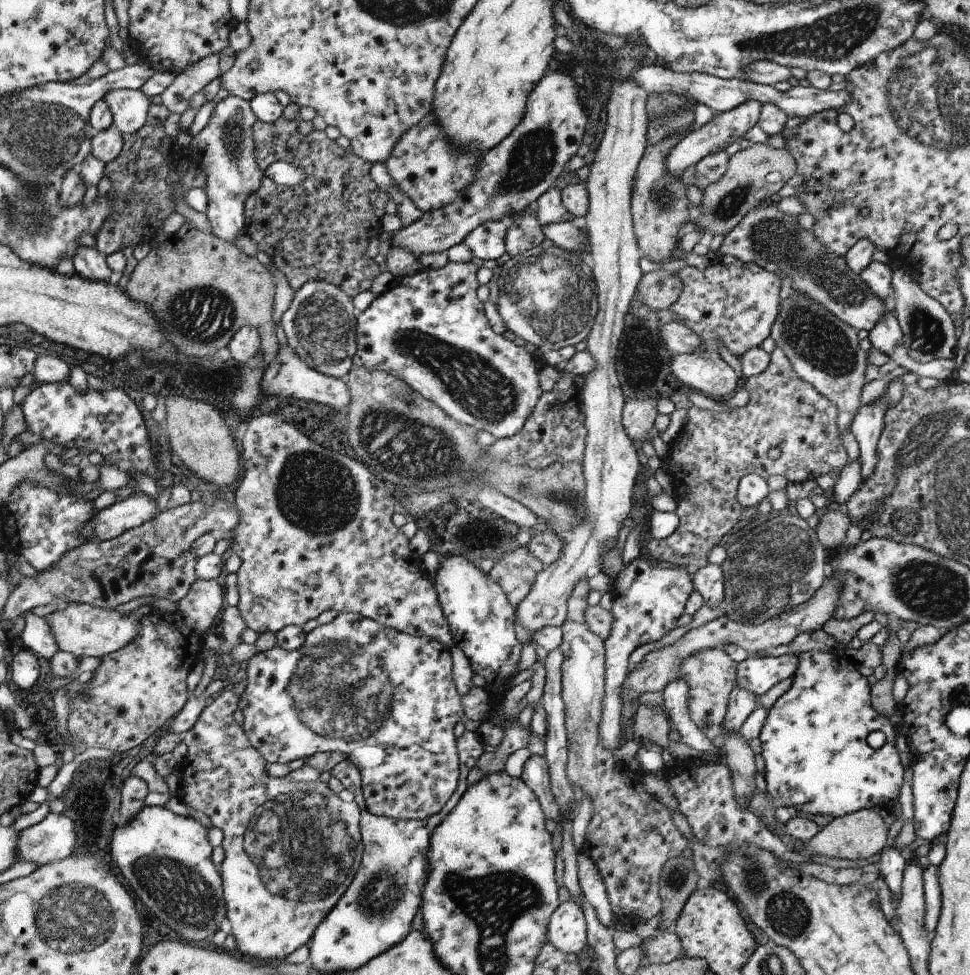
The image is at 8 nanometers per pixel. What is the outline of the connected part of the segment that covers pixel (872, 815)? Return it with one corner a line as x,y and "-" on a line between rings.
861,809
857,812
834,818
828,826
822,827
814,838
804,841
802,848
792,847
791,849
808,857
818,854
847,860
866,860
879,854
884,849
886,840
888,840
888,832
889,829
886,828
880,814
871,809

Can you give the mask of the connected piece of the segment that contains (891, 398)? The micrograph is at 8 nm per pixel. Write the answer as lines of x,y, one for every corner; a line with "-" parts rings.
894,378
888,382
886,392
878,400
858,408
858,414
854,416
850,432
854,434
858,442
859,456
857,458
861,464
862,478
860,485
864,480
870,480
870,476
876,470
877,443
884,430
884,416
892,406
896,406
902,400
902,394
904,394
904,382
900,378

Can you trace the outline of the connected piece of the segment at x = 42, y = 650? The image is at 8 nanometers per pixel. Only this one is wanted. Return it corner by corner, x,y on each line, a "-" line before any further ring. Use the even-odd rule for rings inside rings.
31,611
24,616
26,626
21,634
24,648
49,661
59,651
50,622
46,622
44,618
36,616

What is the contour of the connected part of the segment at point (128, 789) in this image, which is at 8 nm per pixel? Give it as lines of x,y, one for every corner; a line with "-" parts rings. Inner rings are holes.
138,776
123,777
122,799
118,810
123,826
130,824
136,814
145,807
145,798
148,795
148,784

